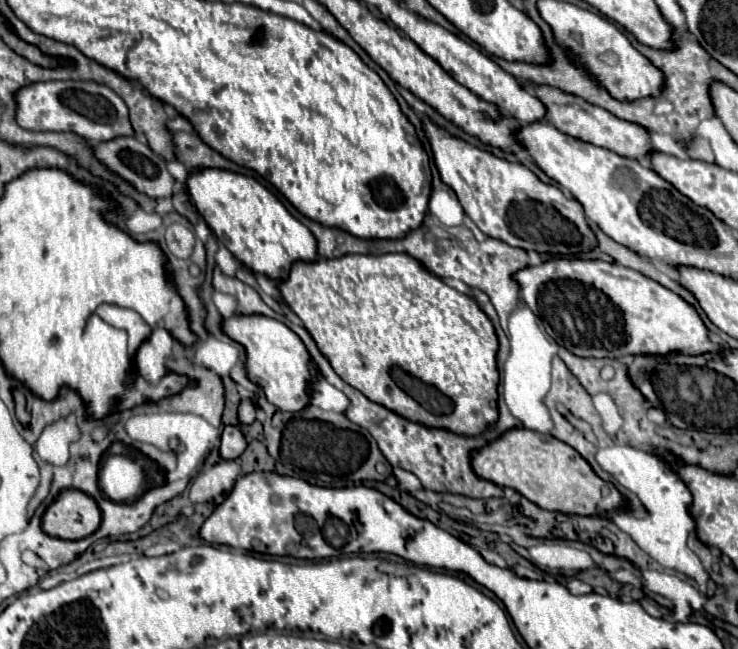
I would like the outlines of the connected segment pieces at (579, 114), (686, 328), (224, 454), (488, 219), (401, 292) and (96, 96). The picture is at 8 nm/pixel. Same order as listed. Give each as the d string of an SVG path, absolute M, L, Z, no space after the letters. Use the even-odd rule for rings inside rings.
M523 80L521 84L525 88L531 88L533 94L543 102L545 120L565 134L569 134L573 138L579 138L583 142L607 148L607 150L611 150L619 156L625 156L625 158L639 158L641 160L641 158L647 158L647 154L653 150L649 146L647 132L639 124L623 122L621 118L615 118L613 114L607 114L607 110L603 110L599 106L591 106L587 100L583 100L579 96L563 94L563 90L555 90L551 86L535 86L533 82L527 82L527 80Z
M551 258L547 262L541 262L539 266L517 270L513 278L519 284L523 302L553 330L553 336L559 336L553 340L577 356L621 358L635 354L703 354L721 350L721 346L713 344L707 336L707 328L703 326L693 306L689 306L683 298L663 288L655 280L621 264L583 258Z
M225 426L223 428L221 448L219 448L221 458L235 460L235 458L239 458L243 454L245 446L247 446L247 440L245 440L245 436L241 434L241 430L237 426Z
M423 118L423 130L425 130L425 136L427 136L429 144L431 144L433 160L435 160L435 166L439 170L441 180L457 194L465 214L477 224L477 228L485 236L499 238L499 240L503 240L503 242L507 242L511 246L519 246L523 250L549 252L549 254L555 254L555 256L575 254L577 252L577 244L581 246L581 250L587 250L587 248L595 246L593 230L587 226L583 208L581 208L581 204L577 200L569 200L569 198L563 196L563 192L559 188L543 184L523 164L497 158L497 156L493 156L487 150L481 150L481 148L477 148L473 144L467 144L461 138L455 138L451 134L447 134L431 118Z
M345 254L341 258L317 258L313 262L295 262L293 268L291 268L291 274L289 278L281 280L279 284L279 292L281 292L281 298L285 300L285 304L301 318L303 326L307 328L307 332L311 334L311 338L315 340L315 344L319 346L321 354L331 362L333 370L347 382L351 384L353 388L357 388L359 392L363 392L369 400L393 410L395 414L407 418L407 420L413 420L413 422L421 422L425 426L431 426L431 428L445 428L445 430L451 430L455 434L469 434L469 436L477 436L485 430L485 426L493 424L497 420L497 384L499 384L499 372L497 372L497 364L495 364L495 354L497 354L497 336L495 336L495 330L493 330L493 324L491 320L483 314L483 310L477 306L477 302L467 296L467 294L461 294L457 292L455 288L449 288L447 284L443 284L435 274L427 272L417 260L413 260L411 256L407 254L377 254L377 256L371 256L371 254ZM393 366L401 366L403 370L407 370L411 376L423 380L425 384L431 384L435 386L439 392L443 392L451 402L453 402L453 408L451 412L447 414L433 414L429 410L425 410L417 400L413 400L411 396L407 396L389 376L389 370Z
M47 80L33 82L15 92L15 120L25 130L75 132L89 142L103 142L117 136L133 136L125 102L105 84L93 80Z

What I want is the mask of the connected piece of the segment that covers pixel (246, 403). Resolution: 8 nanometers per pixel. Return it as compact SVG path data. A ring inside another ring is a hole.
M243 400L239 404L239 422L241 424L251 424L255 420L255 404L251 400Z

